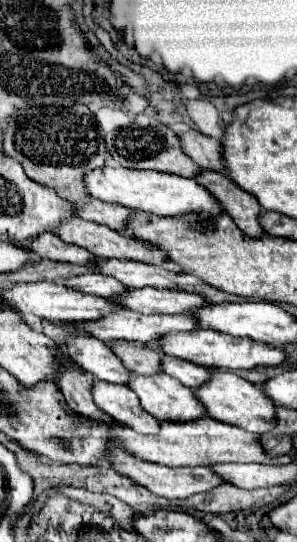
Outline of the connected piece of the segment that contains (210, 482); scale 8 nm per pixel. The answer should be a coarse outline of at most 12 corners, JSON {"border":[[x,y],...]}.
{"border":[[110,456],[118,474],[164,498],[188,498],[224,484],[208,466],[170,468]]}

